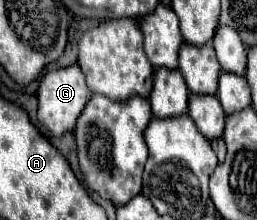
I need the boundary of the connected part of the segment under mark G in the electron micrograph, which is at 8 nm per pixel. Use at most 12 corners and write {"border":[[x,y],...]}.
{"border":[[74,64],[44,74],[38,122],[74,130],[92,92]]}

